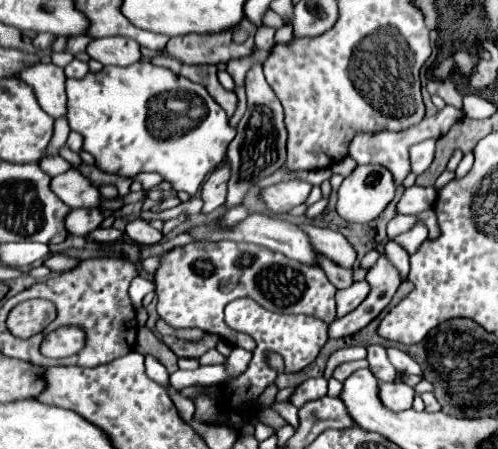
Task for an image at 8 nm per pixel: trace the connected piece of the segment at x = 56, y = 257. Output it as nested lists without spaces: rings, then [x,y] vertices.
[[[53,254],[53,256],[49,256],[43,264],[45,264],[51,272],[65,272],[65,270],[71,270],[71,268],[77,264],[77,260],[65,258],[65,256],[61,256],[61,254]]]

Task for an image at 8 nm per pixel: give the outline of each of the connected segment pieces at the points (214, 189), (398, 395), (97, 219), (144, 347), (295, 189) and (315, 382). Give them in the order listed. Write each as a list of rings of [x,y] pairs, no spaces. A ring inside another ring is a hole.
[[[221,166],[215,172],[209,174],[209,178],[201,186],[201,200],[203,200],[203,214],[211,214],[215,208],[219,208],[225,202],[227,192],[227,180],[229,180],[229,166]]]
[[[389,382],[389,384],[381,384],[381,402],[393,410],[393,412],[403,412],[403,410],[409,410],[413,406],[413,398],[415,398],[415,392],[411,386],[399,382]]]
[[[83,208],[83,210],[71,210],[69,212],[69,220],[67,222],[67,228],[69,228],[69,234],[77,234],[77,236],[87,236],[89,232],[93,232],[95,228],[101,226],[103,222],[103,214],[101,210],[97,208]]]
[[[145,326],[139,328],[139,332],[137,332],[135,350],[141,352],[143,356],[155,356],[167,368],[169,374],[173,374],[177,370],[177,356],[159,338],[155,338],[153,332]]]
[[[303,180],[283,182],[261,190],[261,198],[273,214],[287,214],[295,206],[303,204],[307,196],[309,196],[309,182]]]
[[[325,376],[309,378],[309,380],[305,380],[303,384],[299,384],[299,386],[295,388],[295,392],[291,394],[289,402],[291,402],[293,406],[301,408],[301,404],[305,404],[305,402],[309,402],[309,400],[317,400],[317,398],[321,398],[321,396],[325,396],[325,394],[327,394],[327,380],[325,380]]]

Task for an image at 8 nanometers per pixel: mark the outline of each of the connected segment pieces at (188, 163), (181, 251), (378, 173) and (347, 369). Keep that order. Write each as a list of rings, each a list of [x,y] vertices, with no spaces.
[[[135,62],[127,68],[105,66],[101,72],[89,72],[81,80],[69,78],[67,98],[69,126],[83,136],[83,150],[95,156],[97,168],[125,178],[133,178],[139,172],[157,172],[171,182],[173,190],[185,190],[187,194],[199,192],[201,182],[211,168],[221,164],[229,142],[235,138],[235,128],[229,126],[225,110],[201,84],[175,76],[173,70],[151,62]]]
[[[193,242],[177,246],[161,254],[159,268],[153,276],[157,294],[157,314],[173,328],[197,326],[203,332],[221,336],[231,346],[245,350],[255,348],[249,334],[233,332],[223,322],[223,308],[241,296],[257,300],[271,312],[311,314],[327,322],[335,320],[335,292],[337,288],[327,280],[319,266],[309,266],[273,252],[269,248],[243,242]]]
[[[357,166],[339,186],[337,212],[347,222],[373,222],[393,200],[395,184],[387,168]]]
[[[367,360],[343,362],[343,364],[339,364],[339,366],[333,370],[333,376],[335,376],[339,382],[343,382],[343,380],[345,380],[345,376],[349,376],[349,374],[353,374],[355,370],[359,370],[359,368],[365,368],[365,366],[367,366]]]

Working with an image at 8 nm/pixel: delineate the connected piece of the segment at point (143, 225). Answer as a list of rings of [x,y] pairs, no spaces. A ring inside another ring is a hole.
[[[137,218],[137,220],[131,220],[129,224],[127,224],[127,236],[133,240],[133,242],[137,242],[137,244],[157,244],[157,242],[161,242],[161,238],[163,238],[163,234],[159,232],[159,230],[155,230],[147,220],[143,220],[143,218]]]

